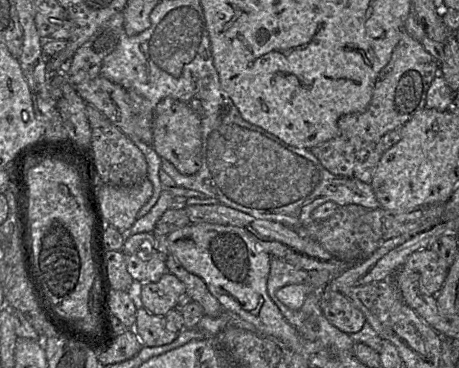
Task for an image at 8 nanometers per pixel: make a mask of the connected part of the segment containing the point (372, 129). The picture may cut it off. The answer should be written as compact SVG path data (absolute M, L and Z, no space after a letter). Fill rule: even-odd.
M402 33L390 61L378 74L366 110L340 117L337 136L310 151L332 174L370 184L375 168L385 152L382 137L401 128L414 114L426 108L427 91L438 74L438 64L421 43Z

